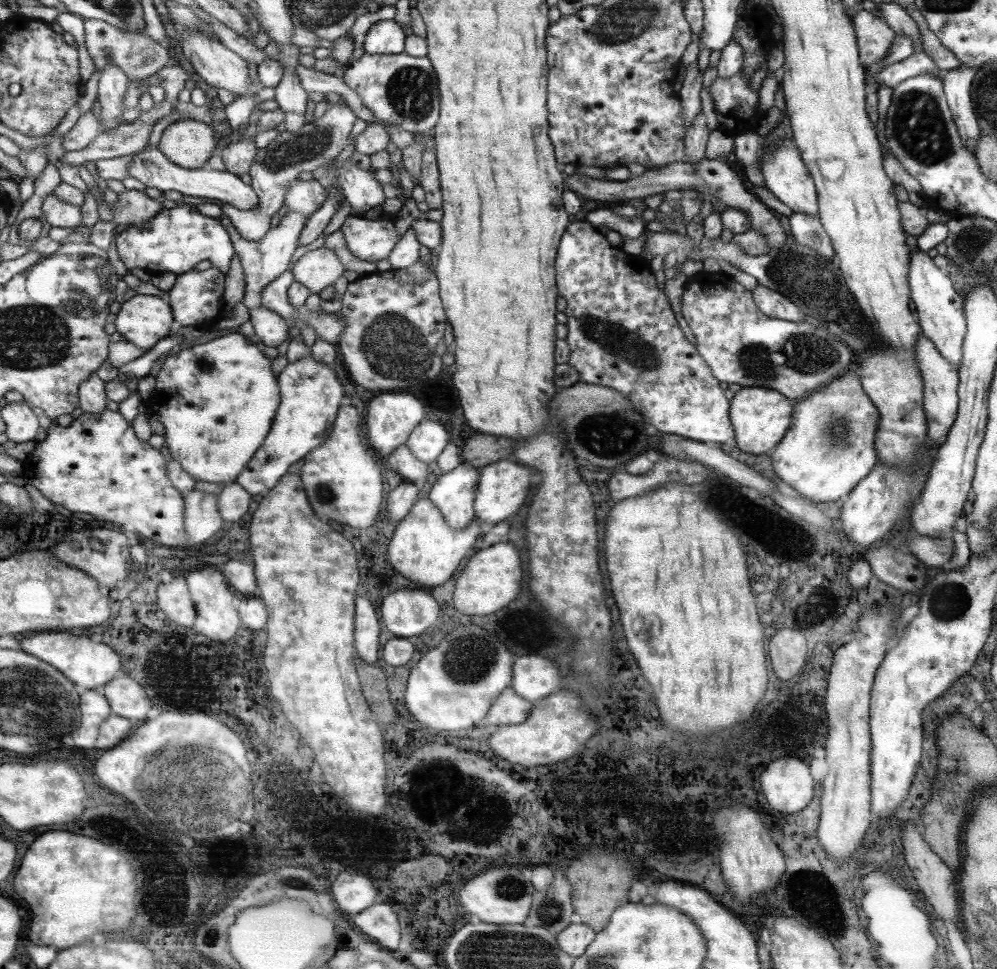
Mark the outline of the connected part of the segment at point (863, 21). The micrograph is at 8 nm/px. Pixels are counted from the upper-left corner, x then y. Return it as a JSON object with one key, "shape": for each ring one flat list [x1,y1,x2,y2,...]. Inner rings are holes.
{"shape":[[862,10,852,16,860,46,861,61,867,65,879,64,888,55,895,32,882,16]]}

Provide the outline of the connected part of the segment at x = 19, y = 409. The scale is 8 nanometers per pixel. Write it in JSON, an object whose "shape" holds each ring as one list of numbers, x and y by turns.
{"shape":[[22,402,8,403,2,410,1,420,6,422,7,436,14,442,36,442,40,432,40,418,32,410,34,404]]}

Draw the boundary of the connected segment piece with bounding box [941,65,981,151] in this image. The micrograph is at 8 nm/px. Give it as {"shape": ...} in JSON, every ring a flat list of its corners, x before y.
{"shape":[[963,65,960,68,946,71,941,79,944,82,945,95,949,109,956,119,957,128,966,146,972,151,978,144,981,132,970,96,972,80,976,72,976,68]]}

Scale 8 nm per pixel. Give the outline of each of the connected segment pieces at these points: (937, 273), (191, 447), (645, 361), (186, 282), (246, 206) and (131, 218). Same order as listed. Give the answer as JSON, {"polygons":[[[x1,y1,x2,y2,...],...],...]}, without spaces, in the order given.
{"polygons":[[[911,248,912,261,909,269,909,285,912,287,912,299,916,305,921,332,935,344,937,350,959,367,964,360,964,334,968,329,964,300,958,296,954,282,936,266,933,258,926,256,920,248]],[[228,331,206,344,167,355,155,380,156,393,165,398,157,415,165,426,165,445,172,458,196,481,236,483,242,469,269,436,281,406,281,386,273,370,273,360,256,346,256,340]],[[575,220,571,222,566,233,562,235,560,248,557,252,557,287,561,296,564,296,567,300,567,307,563,311,567,316,566,326,568,327,568,334,565,342,570,345,570,356,568,356,568,364,574,366,579,373,579,380,587,382,588,384,597,384,610,387,617,390,618,393,626,395,633,402,634,407,645,418,645,422,652,424,659,432,664,434,676,434,682,436,685,439,692,439,701,443,707,443,713,445,716,443,722,444,730,438,734,438,734,430,732,430,732,424,730,424,730,416,728,416,728,410,730,404,726,400,726,396,722,394,724,390,720,388,720,380,716,380,716,376,713,374,713,368,709,366,709,363,702,358,701,353,696,352,696,348,686,340,684,332,680,330,678,322,676,322,676,316,668,304,668,298,666,298,665,292,660,290,656,286,656,278,654,274,650,274,650,266,648,266,647,260,642,260,641,255,636,255,636,268,634,268,634,258,628,256,628,253,624,254,622,248,618,252,619,248,612,248,606,240,606,236,598,234,588,221]],[[212,267,202,272,193,269,189,273,178,275,176,283,170,291,166,292,168,300,172,303,174,318,180,326,195,326,202,322,218,322,224,317,225,310,226,276]],[[152,147,142,153,138,153,132,163,130,163,130,176,140,180,146,188,158,188,161,192,176,190,183,196,193,196,194,198,207,198,231,204,233,207,247,212,260,206,260,198,252,185,245,184,238,175,228,171,218,171,212,168,185,169,176,166,170,159,164,156,159,148]],[[132,189,119,195,117,204,108,206,114,214,115,224,139,228,138,225,144,225,163,210,162,201,161,198,150,198,145,191]]]}

